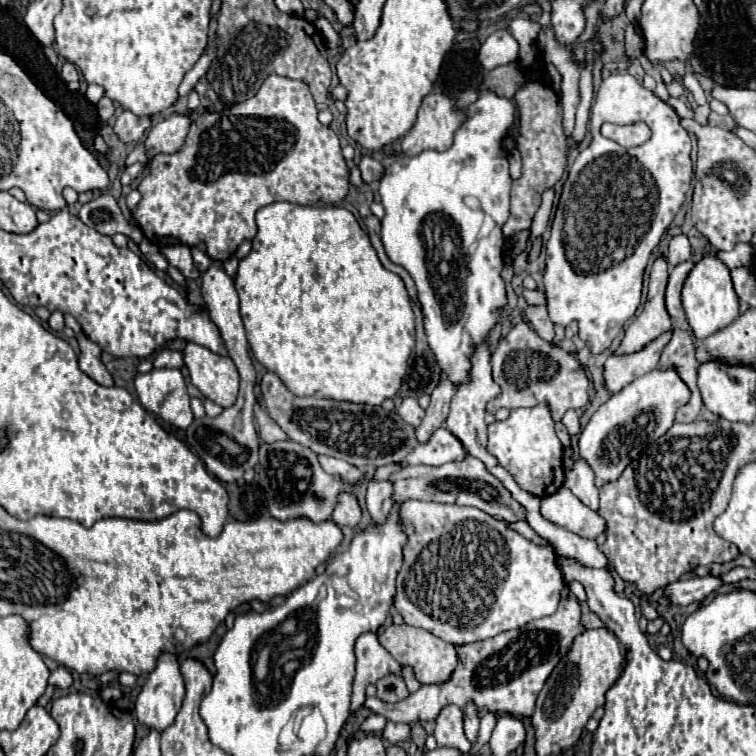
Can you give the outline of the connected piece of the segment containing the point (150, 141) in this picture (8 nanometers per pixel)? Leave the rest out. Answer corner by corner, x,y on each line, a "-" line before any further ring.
171,115
163,121
159,121
157,125
151,127
151,131
147,133
145,139
145,153
147,153
147,161
151,161
151,157
159,155
159,153
177,153
187,137
189,131
189,119
185,115

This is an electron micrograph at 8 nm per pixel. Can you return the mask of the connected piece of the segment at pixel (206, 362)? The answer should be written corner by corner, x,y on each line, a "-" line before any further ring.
187,343
185,365
191,375
191,383
221,407
231,407
239,393
239,373
235,363
227,355
217,355
197,343

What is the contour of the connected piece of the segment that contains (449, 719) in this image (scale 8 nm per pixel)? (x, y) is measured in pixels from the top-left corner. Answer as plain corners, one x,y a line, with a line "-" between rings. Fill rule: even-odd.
445,705
435,719
435,739
439,747
457,747
463,753
469,753
471,743
463,731
463,711
457,705

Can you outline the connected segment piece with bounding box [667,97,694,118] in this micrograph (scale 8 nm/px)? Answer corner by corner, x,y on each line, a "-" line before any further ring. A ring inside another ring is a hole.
670,97
667,103
675,109
680,118
693,118
694,112
680,98

